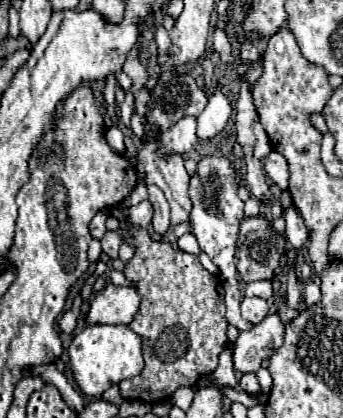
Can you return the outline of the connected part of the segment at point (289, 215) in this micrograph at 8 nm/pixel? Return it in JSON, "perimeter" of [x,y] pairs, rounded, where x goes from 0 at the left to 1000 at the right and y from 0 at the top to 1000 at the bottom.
{"perimeter":[[[837,498],[831,526],[837,526],[831,560],[837,560],[843,584],[854,593],[883,593],[895,569],[901,569],[901,555],[895,555],[895,541],[883,536],[883,522],[872,517],[872,502],[866,498]]]}

